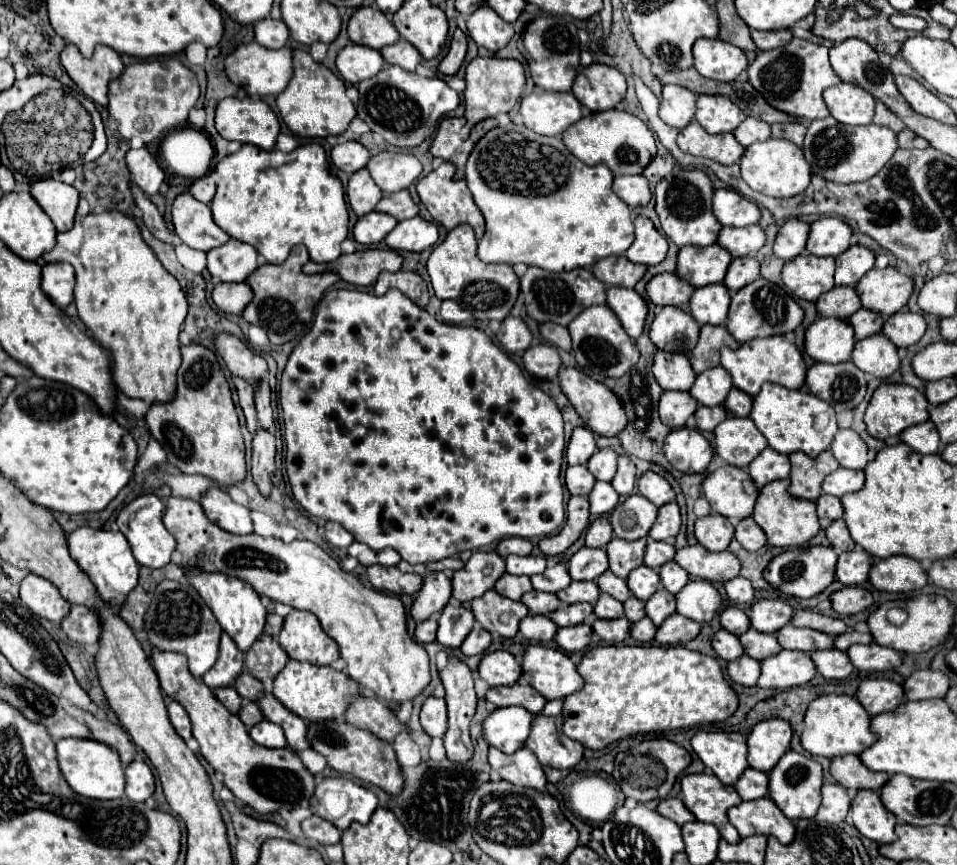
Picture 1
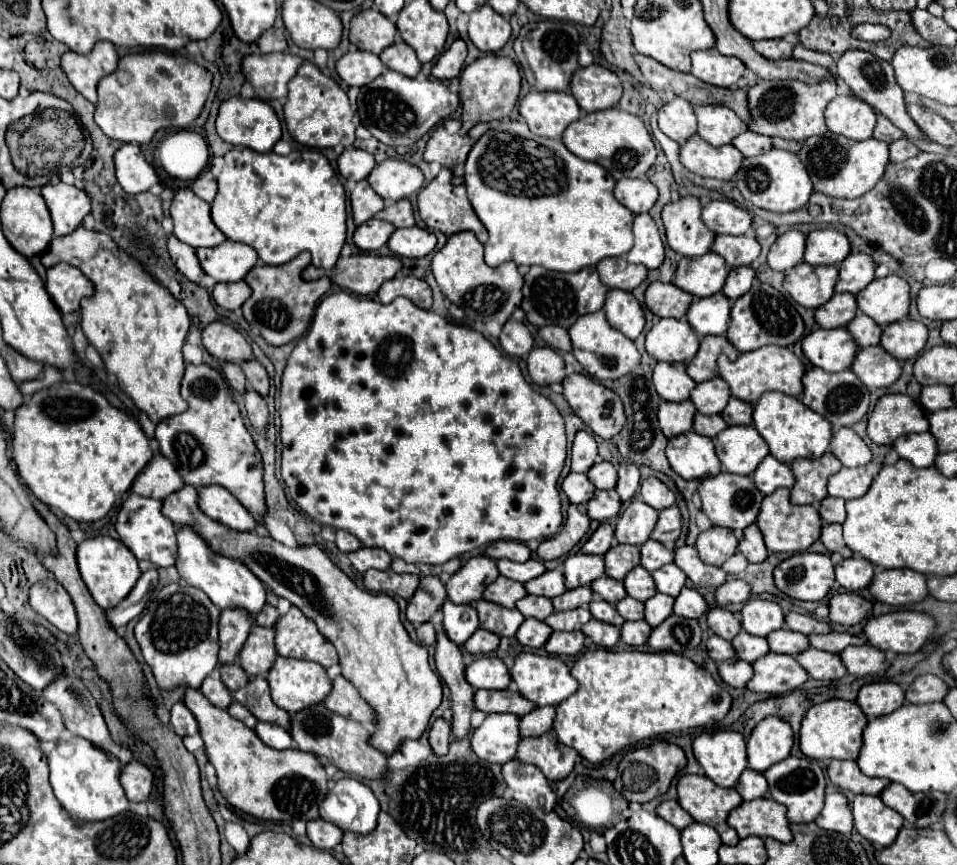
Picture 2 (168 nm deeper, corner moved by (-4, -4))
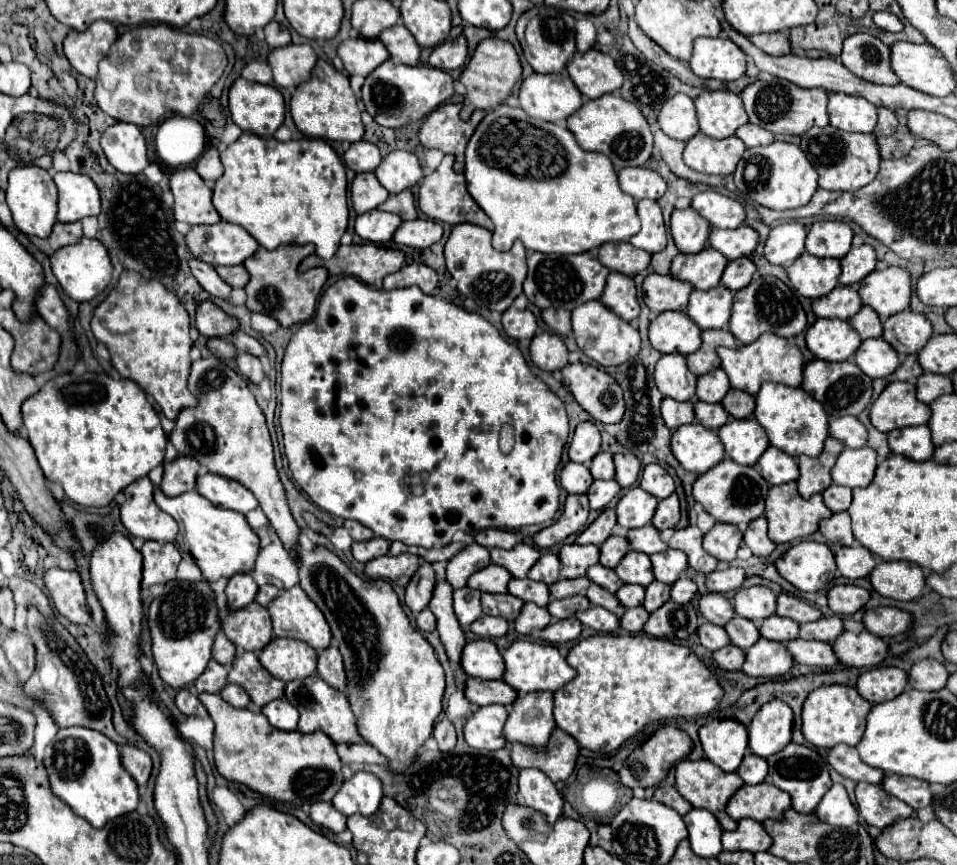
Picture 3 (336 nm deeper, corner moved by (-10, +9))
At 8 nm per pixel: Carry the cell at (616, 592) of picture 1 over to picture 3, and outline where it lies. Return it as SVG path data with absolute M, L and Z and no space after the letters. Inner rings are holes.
M594 564L594 566L590 566L588 568L588 572L586 572L586 576L588 578L592 578L592 582L594 584L598 584L598 586L602 586L602 588L606 588L608 592L616 592L624 582L616 576L616 572L612 570L612 568L604 568L604 566L600 566L600 564Z

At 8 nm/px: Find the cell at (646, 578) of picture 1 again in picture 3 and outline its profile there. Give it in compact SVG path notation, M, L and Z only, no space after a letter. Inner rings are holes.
M630 550L620 564L614 568L614 572L622 578L622 582L626 584L640 584L640 586L648 586L654 580L652 574L652 564L650 564L650 556L644 556L640 552Z

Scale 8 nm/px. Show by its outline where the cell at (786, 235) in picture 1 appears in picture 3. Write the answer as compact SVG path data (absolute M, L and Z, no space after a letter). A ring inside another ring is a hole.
M786 222L774 226L764 244L766 260L776 266L788 266L804 252L804 238L806 230L798 222Z

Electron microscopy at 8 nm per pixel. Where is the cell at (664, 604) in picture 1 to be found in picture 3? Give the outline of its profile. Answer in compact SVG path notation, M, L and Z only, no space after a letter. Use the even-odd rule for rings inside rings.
M658 580L650 582L650 584L646 586L646 598L644 598L644 604L642 604L642 606L644 606L648 612L658 610L664 602L670 600L670 598L668 598L668 590L670 590L668 584L662 584L662 582L658 582Z

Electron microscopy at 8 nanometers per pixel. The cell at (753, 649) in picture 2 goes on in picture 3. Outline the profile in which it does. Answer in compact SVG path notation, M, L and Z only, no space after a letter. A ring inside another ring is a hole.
M734 616L726 626L724 630L728 632L728 638L734 646L746 650L748 646L752 646L758 638L760 638L760 632L756 628L756 624L752 620L746 620L746 618L740 618L740 616Z

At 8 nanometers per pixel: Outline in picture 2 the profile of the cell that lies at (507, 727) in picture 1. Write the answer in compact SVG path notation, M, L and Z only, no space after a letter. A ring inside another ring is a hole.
M510 713L488 715L484 723L472 733L472 749L478 757L490 763L508 763L516 757L520 743L520 717Z

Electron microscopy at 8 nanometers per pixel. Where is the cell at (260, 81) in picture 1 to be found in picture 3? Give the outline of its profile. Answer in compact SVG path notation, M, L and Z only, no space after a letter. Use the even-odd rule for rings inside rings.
M288 44L282 48L274 48L268 56L274 72L274 84L278 88L296 88L310 78L316 60L318 58L308 44Z

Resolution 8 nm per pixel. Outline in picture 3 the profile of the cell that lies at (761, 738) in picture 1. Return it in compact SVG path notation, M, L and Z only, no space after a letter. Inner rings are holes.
M780 700L766 702L750 722L748 746L760 756L768 758L780 752L792 738L792 710Z

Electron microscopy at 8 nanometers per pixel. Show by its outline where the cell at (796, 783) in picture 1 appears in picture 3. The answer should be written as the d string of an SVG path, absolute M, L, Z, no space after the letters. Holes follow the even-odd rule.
M790 742L784 750L768 756L766 760L768 760L768 766L770 766L772 784L790 794L792 808L800 814L812 814L816 810L818 802L822 800L822 796L832 786L832 780L830 780L830 774L828 774L828 764L820 758L820 754L814 748Z

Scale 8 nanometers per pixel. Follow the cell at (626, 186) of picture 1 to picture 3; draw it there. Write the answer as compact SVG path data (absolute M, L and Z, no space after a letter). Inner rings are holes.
M624 168L618 172L618 180L620 188L634 200L658 200L666 192L666 182L662 180L662 176L648 168Z

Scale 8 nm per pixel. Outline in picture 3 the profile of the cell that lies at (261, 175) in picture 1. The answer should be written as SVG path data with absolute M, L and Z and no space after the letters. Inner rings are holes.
M244 132L234 144L230 144L220 160L224 164L224 174L214 186L214 208L220 218L242 226L248 230L256 242L268 250L280 244L314 244L320 258L328 260L336 254L340 238L348 226L348 202L346 202L346 172L338 154L324 140L290 140L278 142L276 138L260 138L256 134Z

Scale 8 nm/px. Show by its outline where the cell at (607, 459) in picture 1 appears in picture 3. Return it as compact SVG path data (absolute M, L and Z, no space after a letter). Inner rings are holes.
M608 452L596 454L596 456L592 458L590 472L592 472L594 478L612 480L612 478L614 478L614 462L612 462L612 454L608 454Z

